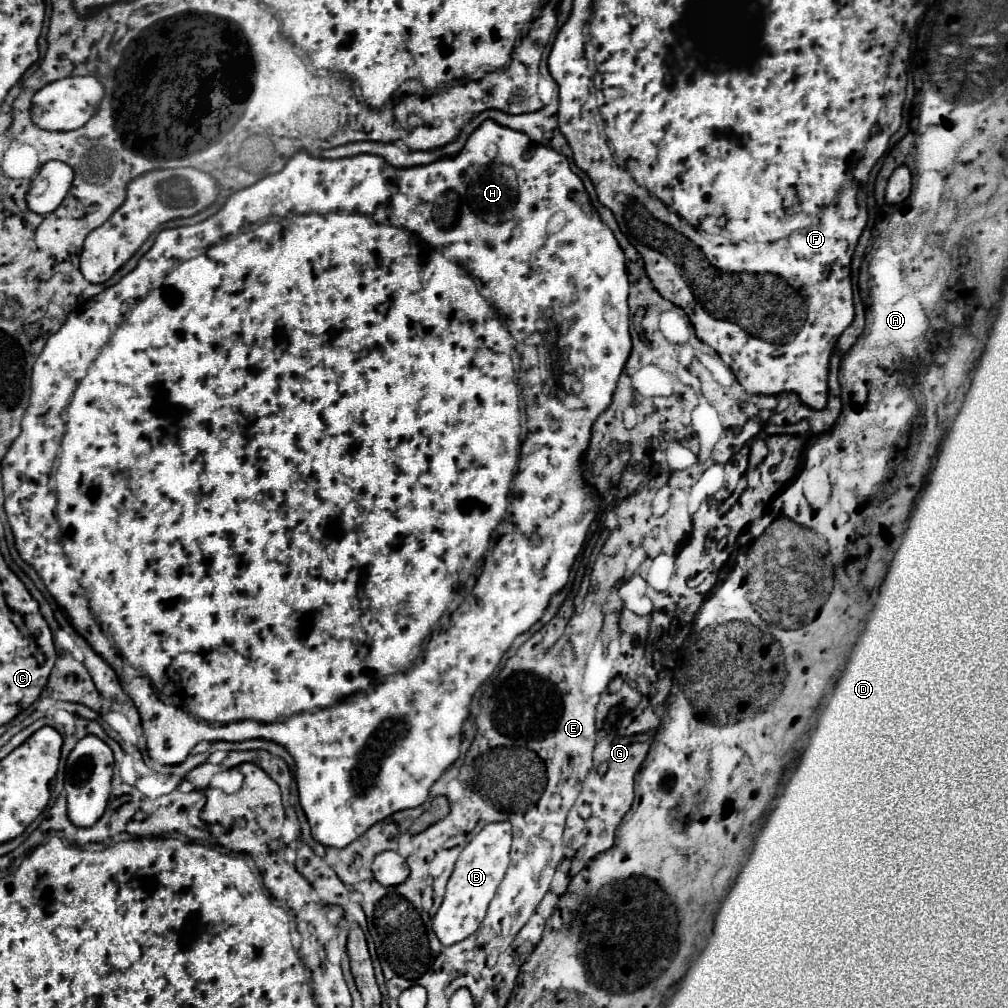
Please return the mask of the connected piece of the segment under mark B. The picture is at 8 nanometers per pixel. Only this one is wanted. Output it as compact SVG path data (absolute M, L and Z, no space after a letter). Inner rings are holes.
M491 822L487 824L461 852L455 870L447 884L447 894L441 908L433 918L433 932L441 944L451 946L467 936L471 936L485 918L487 906L493 900L497 886L501 884L505 870L509 866L509 848L511 848L511 822Z

